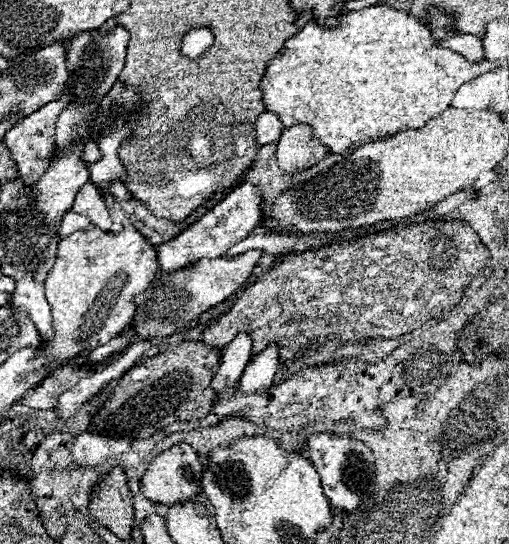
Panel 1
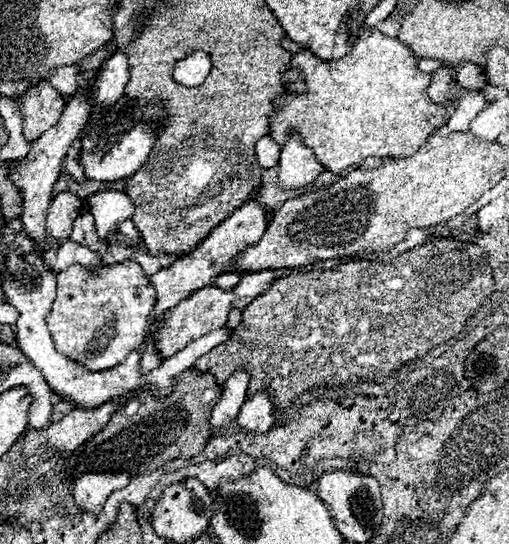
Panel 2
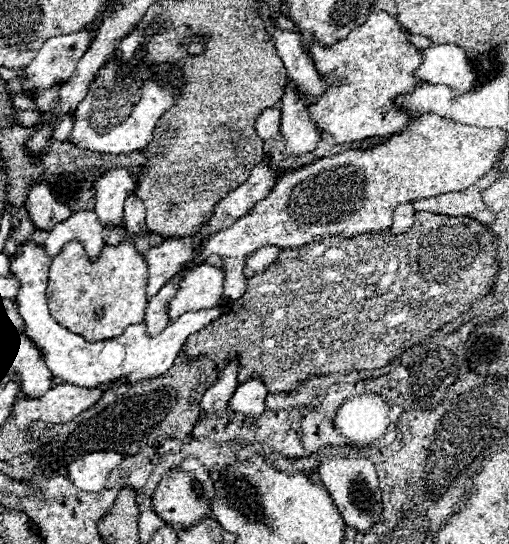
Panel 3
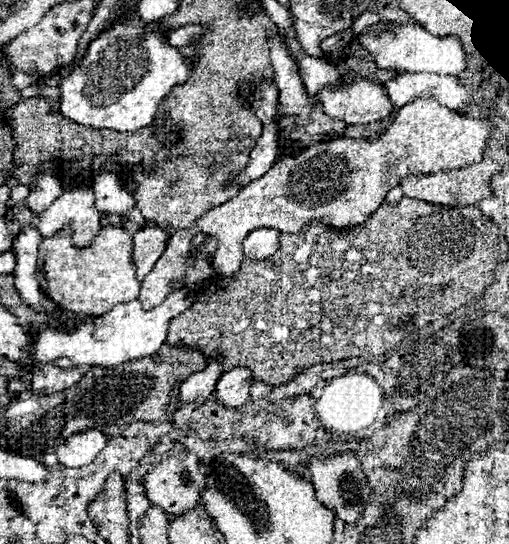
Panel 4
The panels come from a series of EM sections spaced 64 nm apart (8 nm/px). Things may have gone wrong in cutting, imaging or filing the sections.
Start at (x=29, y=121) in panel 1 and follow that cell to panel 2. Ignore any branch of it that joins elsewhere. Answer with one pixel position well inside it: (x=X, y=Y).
(x=35, y=176)

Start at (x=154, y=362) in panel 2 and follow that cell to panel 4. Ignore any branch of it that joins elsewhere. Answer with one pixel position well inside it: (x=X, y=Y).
(x=342, y=182)

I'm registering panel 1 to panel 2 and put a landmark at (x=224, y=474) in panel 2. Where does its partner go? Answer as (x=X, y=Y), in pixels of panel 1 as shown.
(x=220, y=448)

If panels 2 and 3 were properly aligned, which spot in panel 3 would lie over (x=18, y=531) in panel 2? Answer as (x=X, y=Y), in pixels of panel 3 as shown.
(x=13, y=502)

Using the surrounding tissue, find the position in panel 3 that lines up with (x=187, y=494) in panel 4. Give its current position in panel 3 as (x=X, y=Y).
(x=203, y=515)

